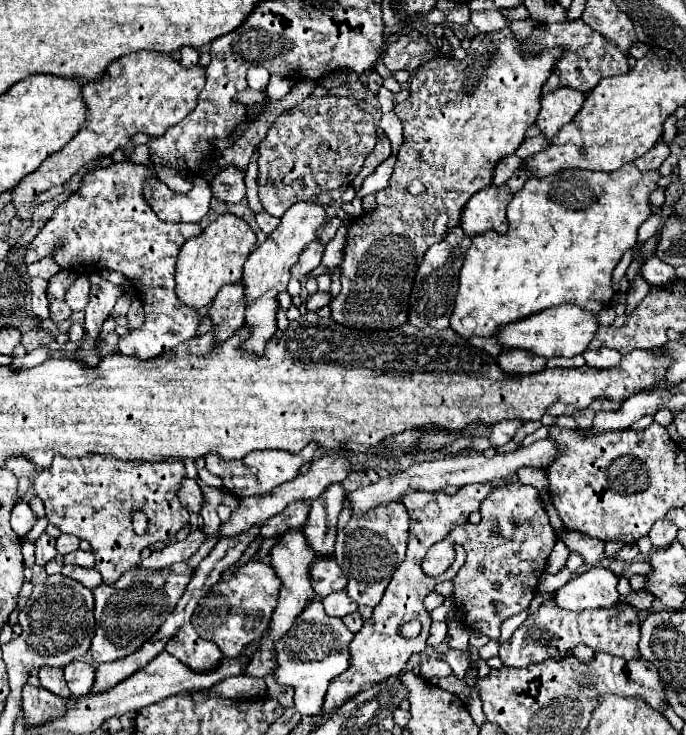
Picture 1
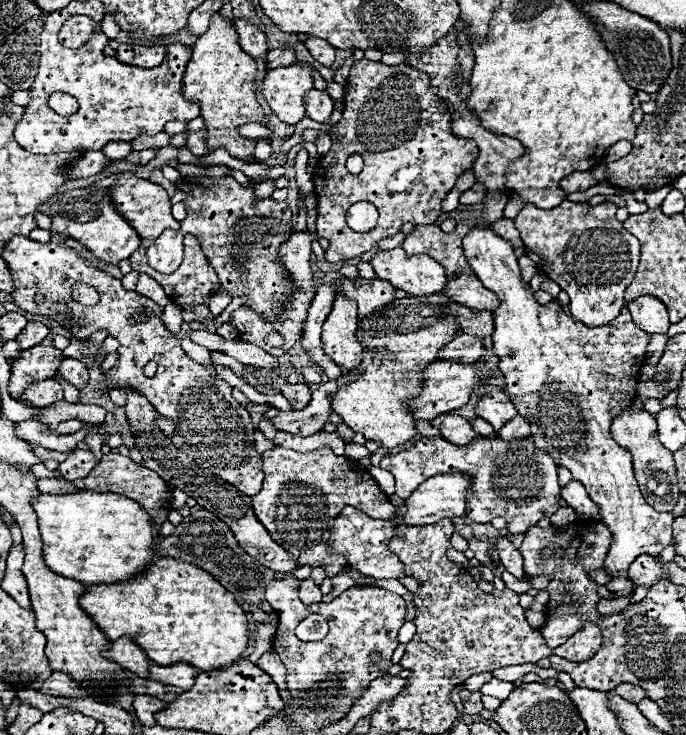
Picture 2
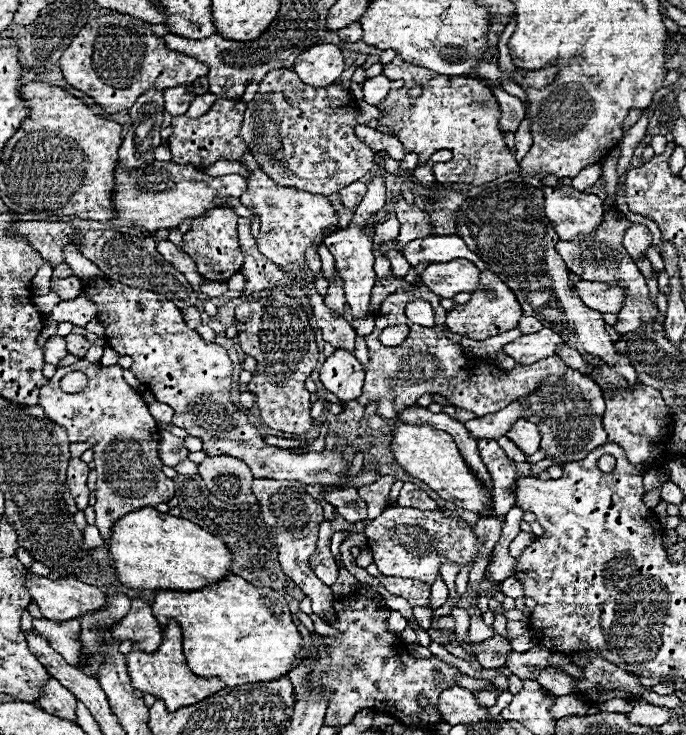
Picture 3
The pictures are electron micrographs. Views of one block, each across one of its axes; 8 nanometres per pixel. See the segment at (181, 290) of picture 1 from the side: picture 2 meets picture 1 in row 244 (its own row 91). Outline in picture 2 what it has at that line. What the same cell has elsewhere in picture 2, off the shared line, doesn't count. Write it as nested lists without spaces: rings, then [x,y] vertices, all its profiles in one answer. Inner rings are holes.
[[[214,14],[210,18],[210,28],[194,44],[192,58],[184,74],[184,96],[200,104],[200,116],[204,118],[208,126],[206,142],[208,142],[210,154],[218,148],[226,148],[232,158],[238,158],[244,162],[256,162],[254,146],[258,140],[244,138],[234,131],[248,122],[258,122],[262,126],[268,126],[264,110],[258,104],[256,94],[254,94],[256,70],[258,68],[256,68],[254,58],[248,56],[238,46],[238,34],[236,34],[234,24],[222,18],[220,14]]]

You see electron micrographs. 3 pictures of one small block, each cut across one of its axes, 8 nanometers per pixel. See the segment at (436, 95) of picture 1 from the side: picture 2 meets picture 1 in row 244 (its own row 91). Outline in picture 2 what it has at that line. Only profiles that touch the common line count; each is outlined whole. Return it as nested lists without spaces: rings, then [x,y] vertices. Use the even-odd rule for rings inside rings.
[[[366,58],[358,60],[348,76],[342,120],[334,126],[334,134],[336,138],[332,142],[332,148],[324,156],[320,156],[320,162],[316,164],[312,174],[316,196],[320,200],[316,232],[330,242],[326,250],[328,262],[352,260],[362,256],[364,252],[374,250],[382,238],[398,234],[406,222],[434,224],[442,216],[442,200],[454,188],[458,176],[464,170],[472,168],[478,156],[476,142],[458,138],[450,132],[450,114],[446,110],[446,104],[432,94],[428,74],[418,72],[408,64],[386,66],[382,62],[372,62]],[[352,154],[360,154],[364,160],[364,168],[360,174],[350,174],[346,168],[346,158]],[[356,202],[372,202],[378,208],[380,218],[376,230],[358,234],[348,226],[346,214],[348,208]]]

